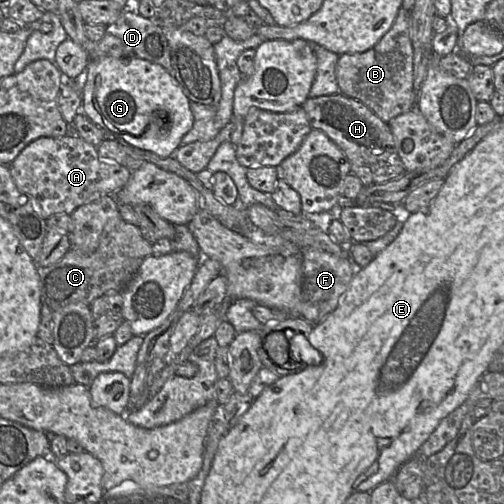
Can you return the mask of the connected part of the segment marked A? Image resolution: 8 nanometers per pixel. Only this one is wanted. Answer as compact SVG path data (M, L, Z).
M80 136L39 137L22 149L8 166L17 188L27 195L35 212L44 219L56 213L71 215L76 208L96 197L114 195L131 176L130 170L125 166L101 159L97 147Z

